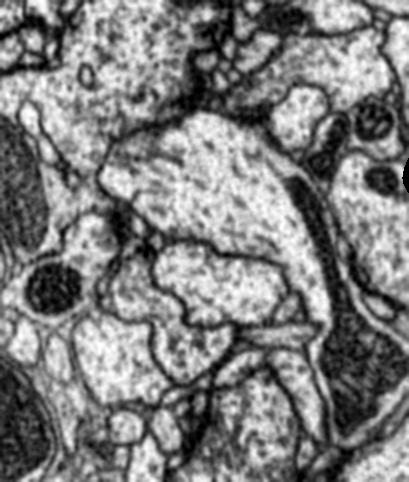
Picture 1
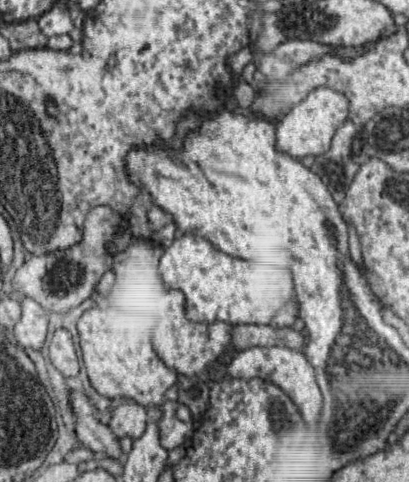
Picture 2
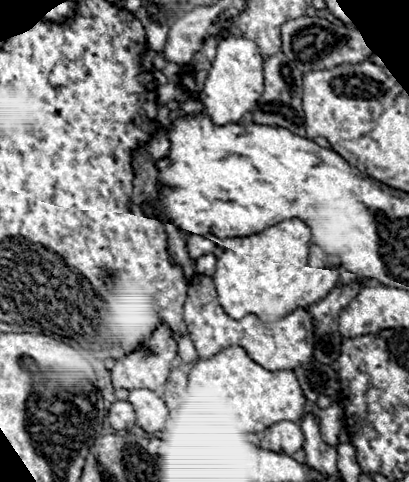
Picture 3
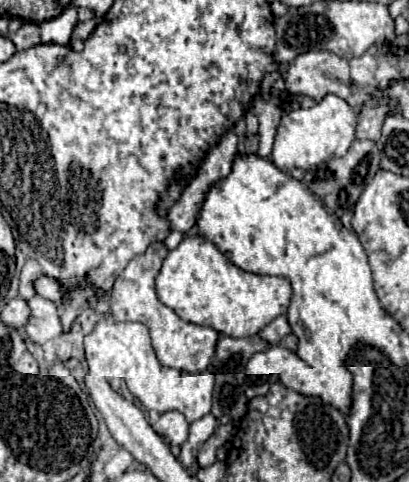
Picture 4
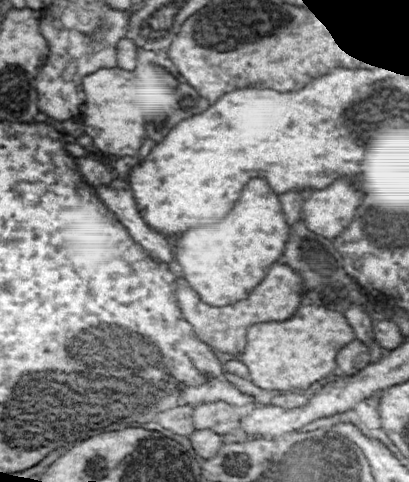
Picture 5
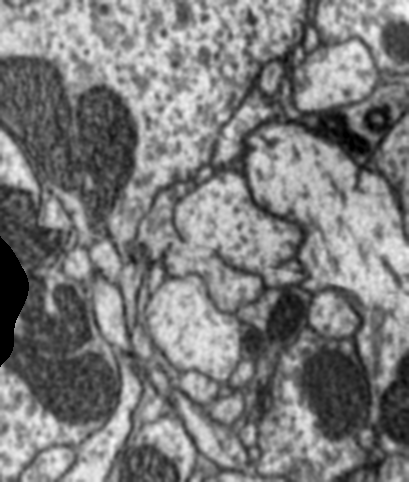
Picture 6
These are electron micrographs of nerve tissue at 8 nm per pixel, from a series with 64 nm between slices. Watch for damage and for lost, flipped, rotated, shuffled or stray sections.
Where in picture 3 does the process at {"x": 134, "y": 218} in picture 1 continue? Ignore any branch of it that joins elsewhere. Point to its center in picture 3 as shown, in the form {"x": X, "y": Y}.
{"x": 199, "y": 244}

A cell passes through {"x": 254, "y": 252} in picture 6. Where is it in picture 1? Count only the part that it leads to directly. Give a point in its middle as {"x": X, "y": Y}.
{"x": 216, "y": 290}

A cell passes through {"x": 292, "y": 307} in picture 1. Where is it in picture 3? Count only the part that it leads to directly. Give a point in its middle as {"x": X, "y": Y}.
{"x": 317, "y": 259}

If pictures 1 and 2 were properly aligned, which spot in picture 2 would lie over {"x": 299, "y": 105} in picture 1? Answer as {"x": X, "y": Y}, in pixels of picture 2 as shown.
{"x": 319, "y": 108}

